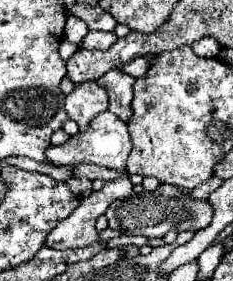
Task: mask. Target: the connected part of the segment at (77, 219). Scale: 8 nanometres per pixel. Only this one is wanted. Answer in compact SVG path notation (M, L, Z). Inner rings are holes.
M123 174L121 178L115 180L107 180L101 190L91 192L87 198L83 198L77 210L67 220L59 222L55 230L49 232L45 246L67 250L67 248L83 248L87 244L93 244L95 240L99 240L95 228L97 218L105 214L111 202L131 194L133 194L133 184L129 180L129 174Z

